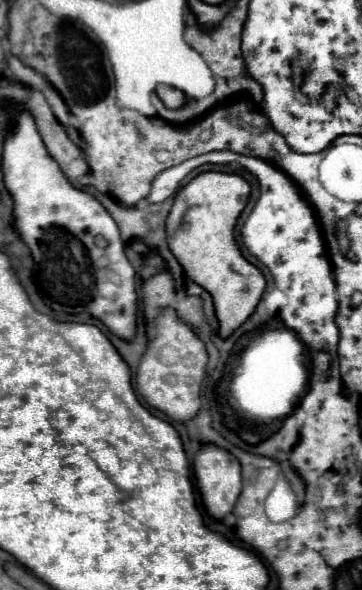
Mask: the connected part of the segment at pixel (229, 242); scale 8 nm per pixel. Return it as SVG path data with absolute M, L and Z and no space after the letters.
M204 171L178 191L166 221L170 251L176 255L186 275L214 297L222 337L228 337L254 313L266 287L264 275L244 259L234 239L234 227L248 203L248 195L250 185L244 177L222 171Z

